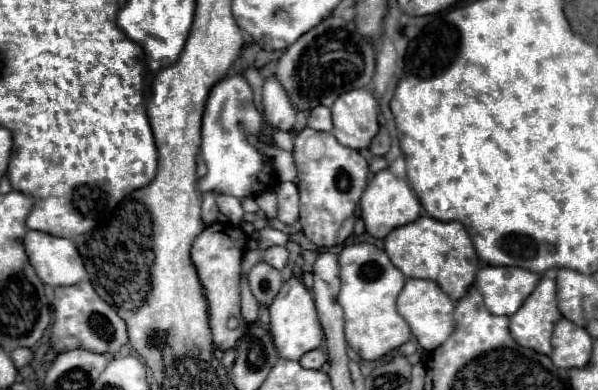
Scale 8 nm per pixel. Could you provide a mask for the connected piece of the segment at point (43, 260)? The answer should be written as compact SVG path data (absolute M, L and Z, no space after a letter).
M27 230L23 244L31 266L45 284L53 288L69 286L77 284L77 280L83 280L87 276L73 240Z

